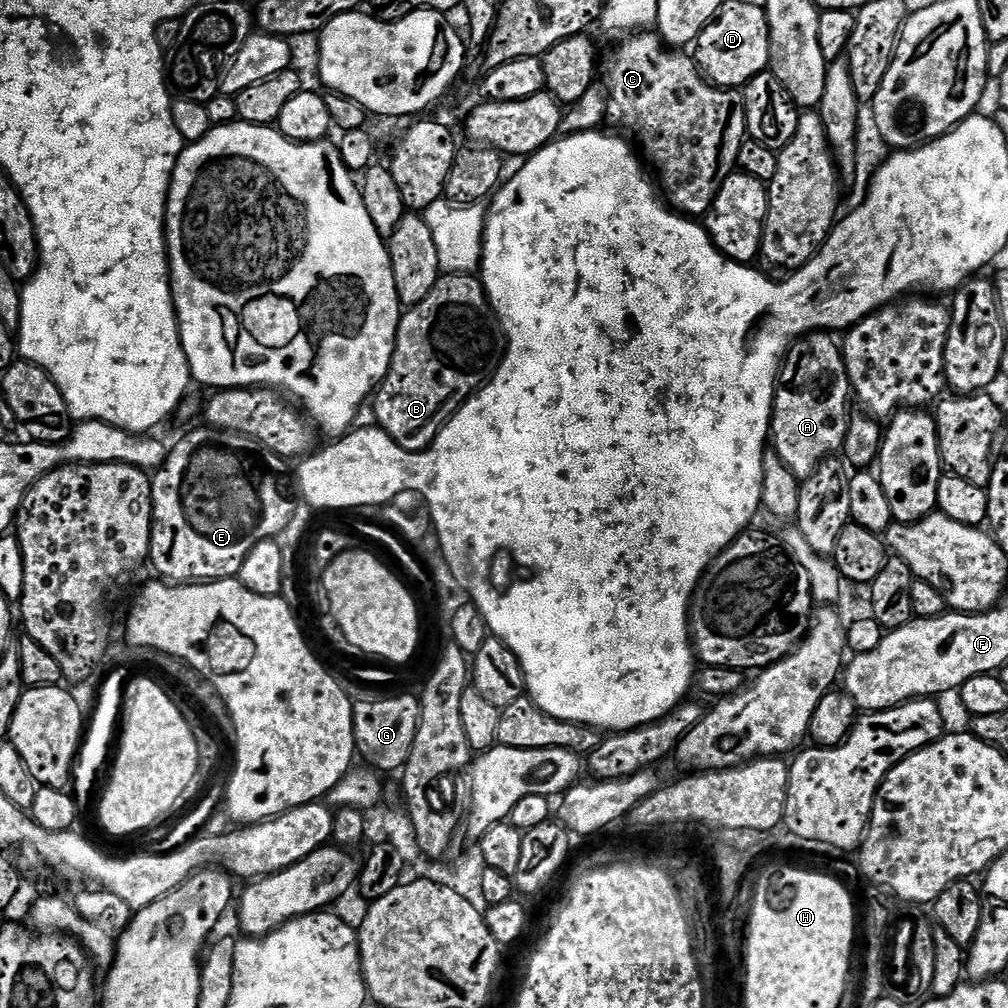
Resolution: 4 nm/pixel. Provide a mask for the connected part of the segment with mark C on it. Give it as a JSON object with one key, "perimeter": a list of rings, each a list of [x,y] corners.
{"perimeter":[[[637,31],[625,35],[621,40],[624,41],[613,50],[608,60],[607,123],[612,123],[613,129],[635,141],[651,171],[660,175],[659,187],[668,191],[667,203],[675,211],[689,218],[707,217],[712,199],[718,194],[722,182],[737,167],[739,148],[746,139],[748,127],[744,117],[743,95],[739,91],[725,90],[713,84],[700,71],[695,59],[689,53],[688,56],[684,53],[687,51],[665,44],[659,35],[651,31]]]}

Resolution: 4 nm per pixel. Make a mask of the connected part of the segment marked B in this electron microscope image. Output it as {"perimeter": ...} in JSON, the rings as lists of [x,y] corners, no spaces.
{"perimeter":[[[472,274],[441,275],[434,290],[430,290],[422,302],[411,305],[401,315],[392,364],[374,393],[375,423],[386,434],[390,434],[390,438],[394,438],[402,450],[420,452],[423,448],[429,448],[449,418],[464,405],[464,401],[476,395],[492,379],[496,367],[504,360],[505,351],[504,332],[492,303],[484,293],[483,283]]]}

